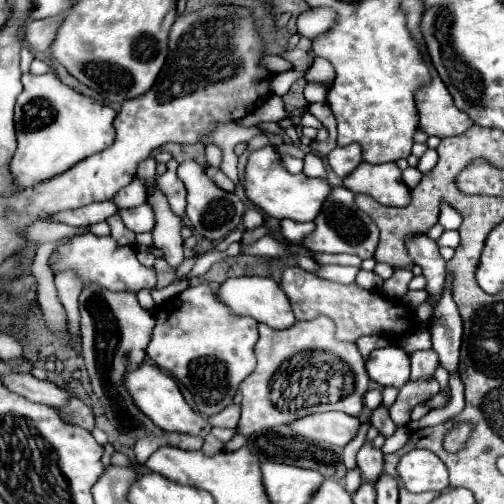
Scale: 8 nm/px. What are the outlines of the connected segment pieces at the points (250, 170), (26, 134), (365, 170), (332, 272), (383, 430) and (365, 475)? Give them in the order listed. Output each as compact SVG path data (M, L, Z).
M274 146L252 150L246 164L246 196L272 218L290 218L296 222L312 222L320 212L324 200L330 196L332 186L324 178L308 178L306 174L290 174L274 152Z
M52 72L34 76L22 76L24 90L16 102L16 136L18 150L10 164L16 182L22 188L30 188L48 176L56 176L68 170L76 160L96 154L114 142L112 120L116 110L92 100L90 96L78 94L70 86L62 84Z
M362 162L350 176L344 178L344 186L354 194L372 196L376 202L386 206L406 206L412 196L410 188L398 178L398 166L388 164L366 164Z
M318 266L318 270L314 274L320 278L326 278L326 280L332 280L332 282L350 284L350 282L354 282L358 268L354 268L354 266Z
M382 406L372 412L370 422L372 422L372 426L378 430L378 434L382 434L384 438L390 438L390 436L394 434L394 430L396 430L396 426L392 424L392 420L390 420L390 416L388 416L388 410L382 408Z
M364 444L358 452L358 468L362 472L362 480L368 484L376 484L384 472L384 454L372 444Z

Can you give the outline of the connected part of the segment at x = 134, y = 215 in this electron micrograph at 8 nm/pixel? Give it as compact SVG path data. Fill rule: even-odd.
M146 202L136 208L119 209L117 213L128 230L132 230L136 234L152 232L154 230L154 224L156 224L154 210Z

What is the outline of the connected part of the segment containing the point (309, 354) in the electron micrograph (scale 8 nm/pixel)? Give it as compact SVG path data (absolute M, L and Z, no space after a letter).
M318 316L308 322L296 322L288 330L274 330L270 326L260 324L260 338L256 342L256 368L254 372L240 384L242 392L242 418L236 428L238 434L250 436L252 432L260 432L264 428L274 428L280 424L292 424L298 418L340 410L350 416L360 416L363 400L370 378L364 368L364 358L358 352L356 344L336 342L334 338L334 324L326 316Z

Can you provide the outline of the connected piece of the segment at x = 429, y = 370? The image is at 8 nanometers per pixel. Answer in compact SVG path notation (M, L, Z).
M420 350L420 352L414 352L410 356L412 360L412 374L410 374L410 380L416 382L416 380L432 380L434 374L436 374L436 368L438 368L438 356L434 350Z

